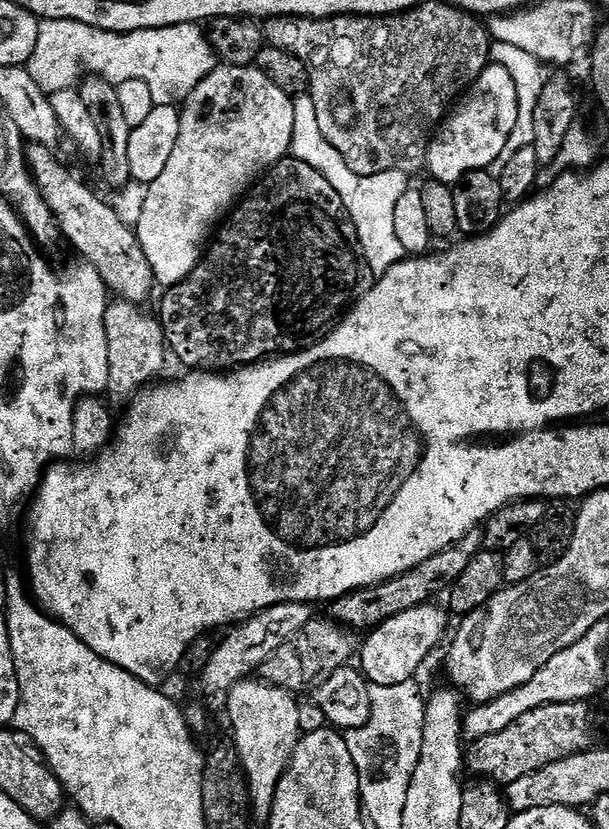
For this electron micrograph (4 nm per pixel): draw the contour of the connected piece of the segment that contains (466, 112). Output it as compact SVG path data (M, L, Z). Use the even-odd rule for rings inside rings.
M489 63L459 103L444 117L428 143L427 175L439 184L455 186L466 174L491 169L498 154L506 150L506 142L510 134L514 134L517 122L518 92L514 80L502 66Z

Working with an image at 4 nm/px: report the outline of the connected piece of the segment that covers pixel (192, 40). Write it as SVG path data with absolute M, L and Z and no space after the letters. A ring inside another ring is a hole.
M46 19L40 20L38 43L26 65L30 78L49 94L75 89L82 79L80 67L84 67L85 73L106 78L106 82L117 86L131 80L146 82L154 102L162 106L183 105L198 82L206 79L217 66L218 57L199 23L107 32L101 28L88 28L86 22Z

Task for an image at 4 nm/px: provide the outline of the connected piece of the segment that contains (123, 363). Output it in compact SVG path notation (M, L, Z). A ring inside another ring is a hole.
M115 299L108 305L108 312L104 315L104 325L107 332L107 357L110 361L110 378L106 392L109 403L129 403L138 392L152 380L166 366L168 348L165 344L165 332L159 319L144 312L144 308L129 300Z

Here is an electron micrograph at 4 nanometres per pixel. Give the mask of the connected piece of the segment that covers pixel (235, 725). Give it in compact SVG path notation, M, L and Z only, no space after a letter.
M249 678L235 684L226 694L227 700L228 720L232 723L232 736L236 739L234 747L248 778L251 807L257 813L271 813L276 787L282 774L287 772L302 735L298 726L300 704L293 693L265 684L259 678Z

